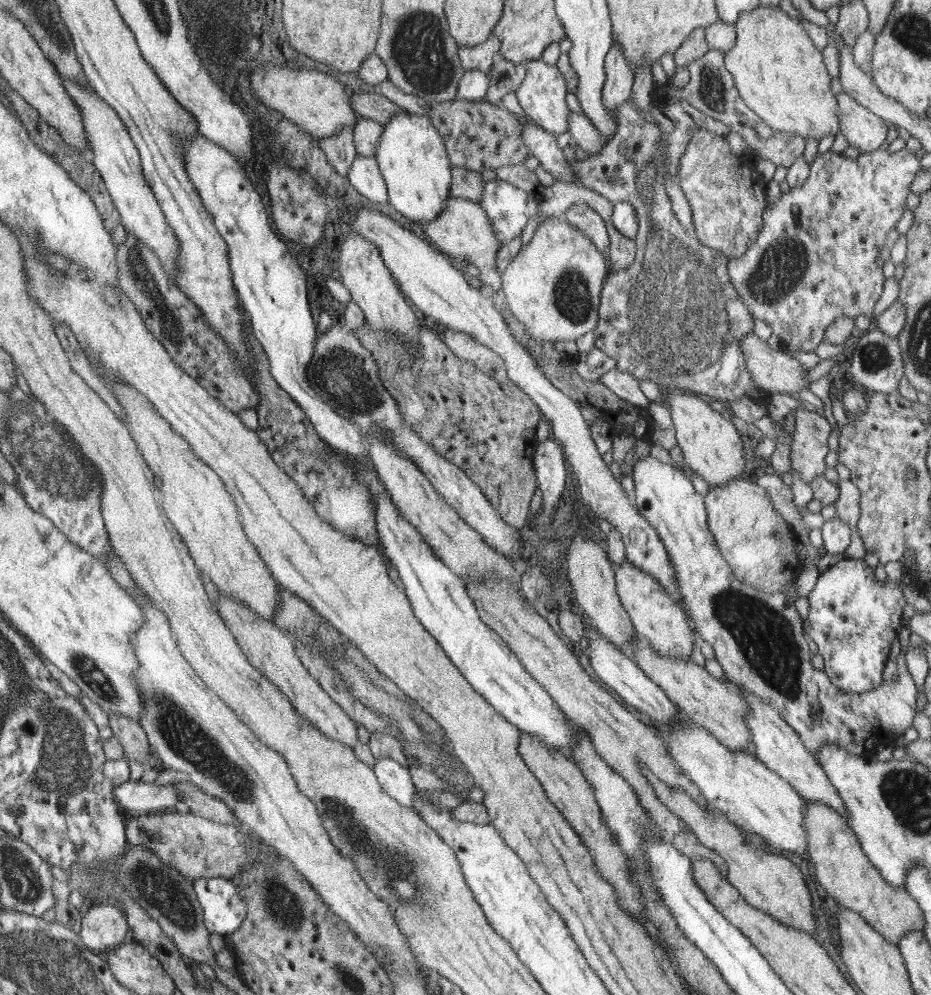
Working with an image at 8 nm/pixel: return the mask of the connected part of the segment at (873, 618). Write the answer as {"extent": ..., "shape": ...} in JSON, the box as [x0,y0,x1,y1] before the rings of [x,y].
{"extent":[802,552,915,694],"shape":[[[906,552],[899,560],[901,577],[897,581],[879,582],[874,578],[874,572],[863,560],[843,558],[831,565],[825,572],[819,574],[817,583],[806,597],[809,603],[807,617],[802,619],[804,635],[809,636],[818,648],[817,654],[823,660],[823,672],[828,676],[833,686],[849,694],[863,694],[876,689],[882,684],[881,672],[888,660],[889,647],[897,632],[902,628],[901,611],[904,608],[903,589],[907,586],[915,588],[915,561],[912,552]]]}

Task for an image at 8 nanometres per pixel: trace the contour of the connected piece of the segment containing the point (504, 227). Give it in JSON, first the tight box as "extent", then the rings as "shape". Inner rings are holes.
{"extent":[478,179,540,246],"shape":[[[490,179],[478,205],[486,211],[501,246],[519,238],[529,218],[537,214],[540,194],[527,194],[506,181]]]}

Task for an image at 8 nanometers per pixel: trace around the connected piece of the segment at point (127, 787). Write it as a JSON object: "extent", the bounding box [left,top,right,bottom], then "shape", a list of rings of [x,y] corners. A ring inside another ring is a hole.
{"extent":[114,780,178,817],"shape":[[[127,780],[117,784],[114,799],[122,806],[123,814],[129,817],[147,815],[153,811],[173,809],[178,794],[173,785],[163,786],[143,781]]]}

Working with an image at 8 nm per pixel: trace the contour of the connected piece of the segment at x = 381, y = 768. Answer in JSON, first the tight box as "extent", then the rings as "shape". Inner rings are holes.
{"extent":[372,758,415,810],"shape":[[[378,758],[374,762],[372,770],[382,789],[388,795],[403,806],[411,807],[414,810],[413,794],[415,794],[415,790],[407,771],[408,767],[401,766],[391,758]]]}

